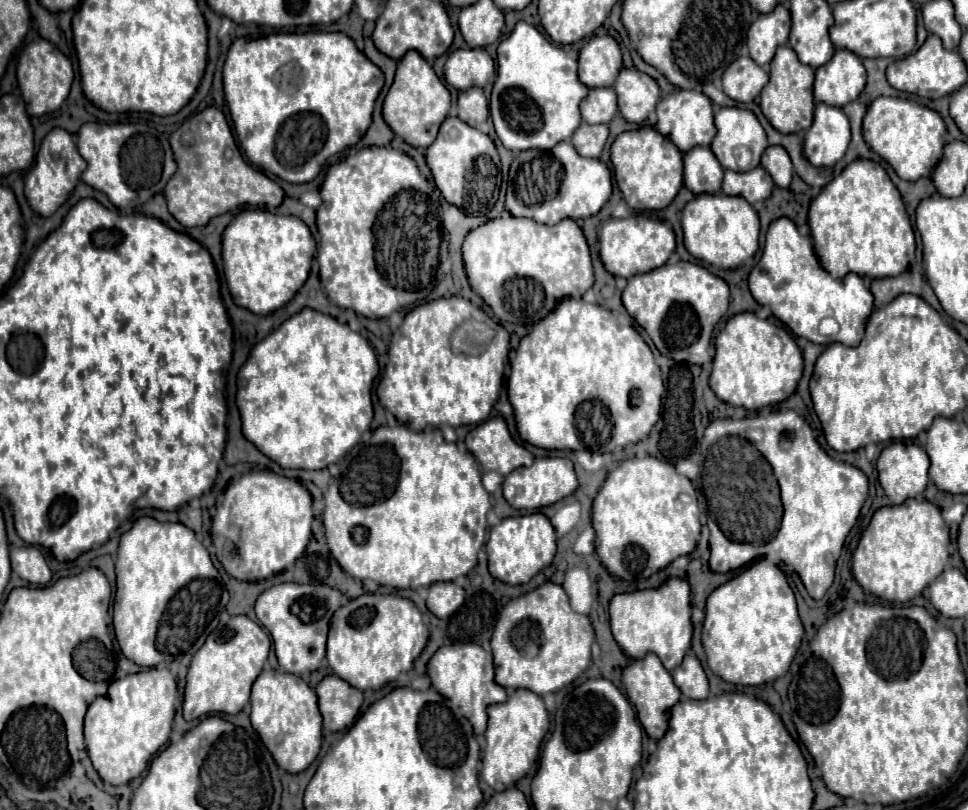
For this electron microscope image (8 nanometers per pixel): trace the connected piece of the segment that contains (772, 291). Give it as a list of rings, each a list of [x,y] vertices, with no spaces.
[[[778,218],[770,224],[762,258],[752,268],[748,284],[758,304],[770,306],[772,314],[796,336],[814,344],[860,344],[864,338],[864,324],[874,310],[874,298],[864,280],[856,274],[848,274],[838,280],[830,278],[830,274],[820,268],[810,238],[800,236],[796,224],[788,218]]]

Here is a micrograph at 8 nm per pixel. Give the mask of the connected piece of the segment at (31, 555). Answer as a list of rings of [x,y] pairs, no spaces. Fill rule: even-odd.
[[[24,546],[24,548],[12,548],[10,550],[10,560],[12,560],[12,570],[22,578],[28,580],[30,584],[44,586],[50,582],[52,572],[40,554],[38,548],[34,546]]]

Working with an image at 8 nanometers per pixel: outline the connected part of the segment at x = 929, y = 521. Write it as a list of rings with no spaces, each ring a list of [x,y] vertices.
[[[906,500],[900,506],[886,506],[876,510],[870,526],[862,532],[852,556],[852,574],[864,590],[882,600],[908,602],[940,576],[950,558],[948,542],[948,526],[938,506],[928,500]]]

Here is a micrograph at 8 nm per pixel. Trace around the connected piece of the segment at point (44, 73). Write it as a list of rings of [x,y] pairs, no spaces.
[[[38,40],[26,46],[26,54],[22,50],[18,60],[18,86],[22,92],[22,98],[26,102],[26,112],[30,116],[44,116],[60,108],[60,104],[68,98],[74,70],[70,60],[48,40]]]

